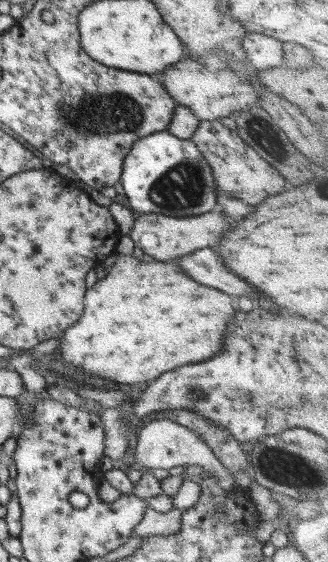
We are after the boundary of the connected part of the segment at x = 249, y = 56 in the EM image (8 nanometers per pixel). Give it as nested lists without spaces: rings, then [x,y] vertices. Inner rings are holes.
[[[249,32],[242,38],[242,49],[246,60],[251,61],[257,71],[279,66],[283,60],[281,42],[272,36]]]

